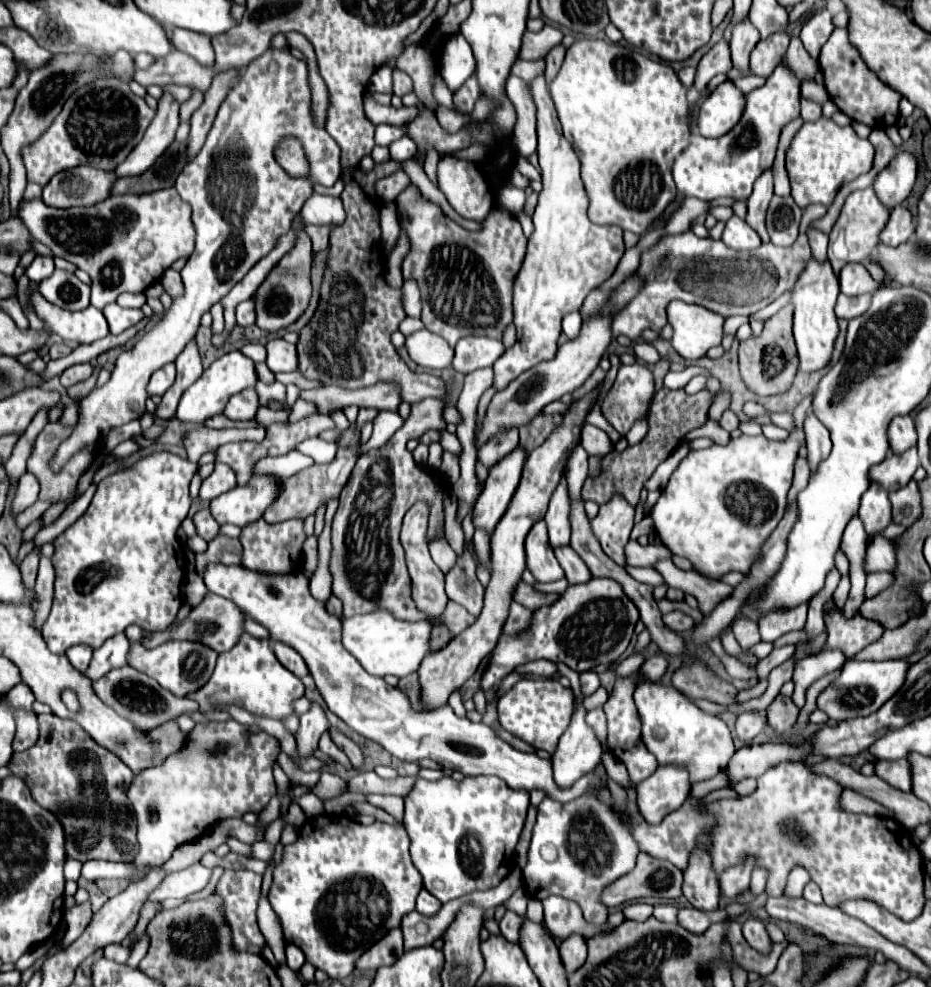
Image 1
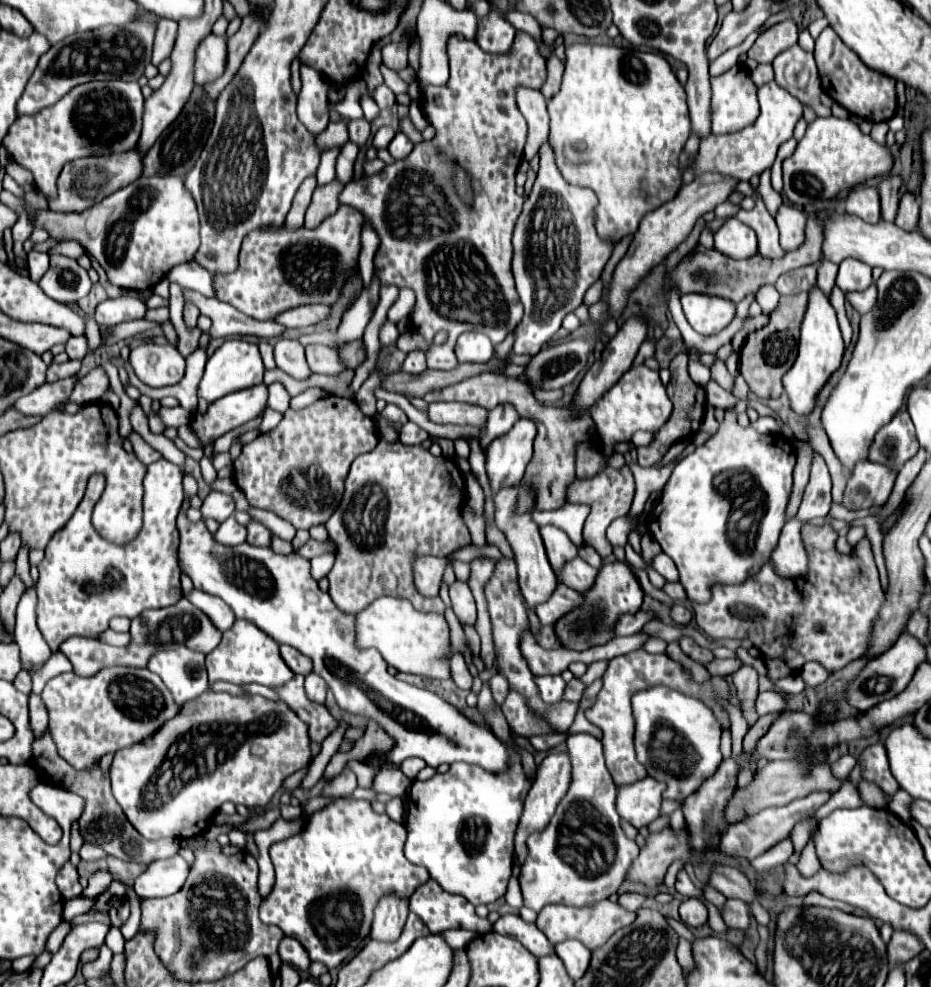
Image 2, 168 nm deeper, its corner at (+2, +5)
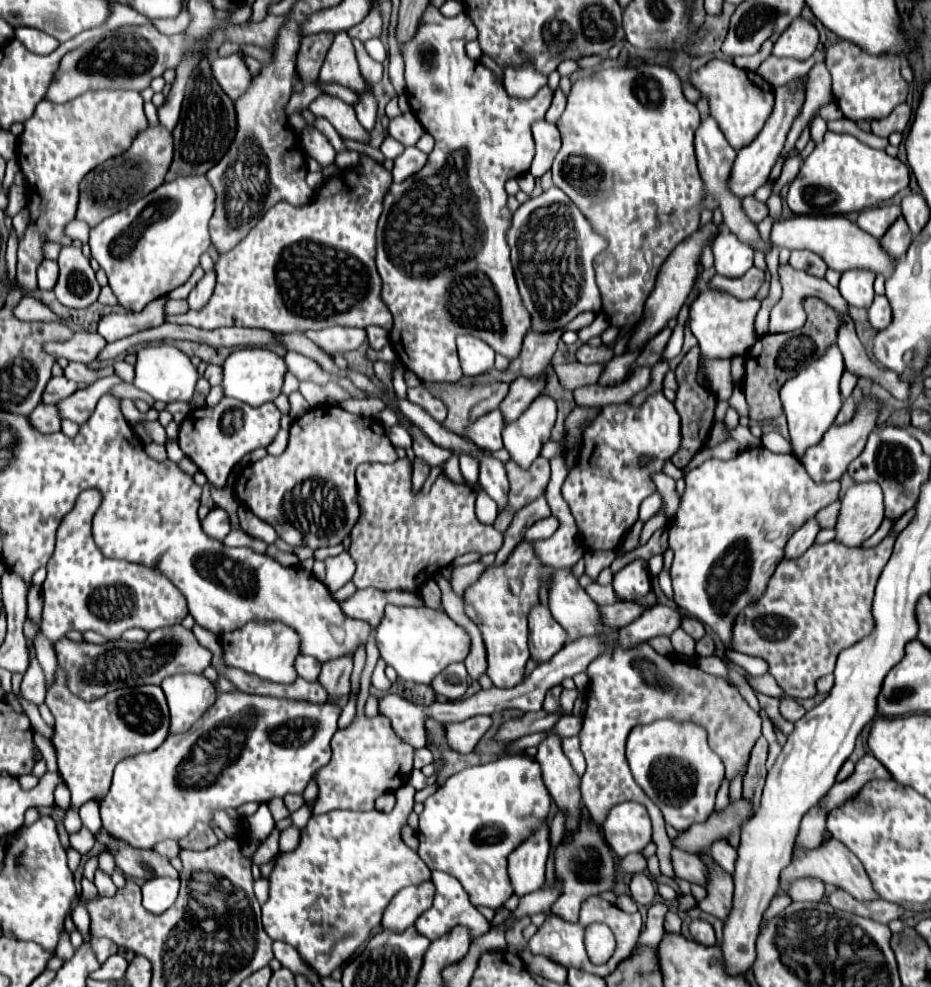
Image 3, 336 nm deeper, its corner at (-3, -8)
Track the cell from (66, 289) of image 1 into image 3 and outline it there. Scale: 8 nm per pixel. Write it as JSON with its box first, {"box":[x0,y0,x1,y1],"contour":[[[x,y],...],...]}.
{"box":[54,248,100,308],"contour":[[[80,248],[60,250],[60,278],[54,288],[56,298],[68,308],[88,308],[96,302],[100,294],[100,284],[96,282],[90,260]]]}

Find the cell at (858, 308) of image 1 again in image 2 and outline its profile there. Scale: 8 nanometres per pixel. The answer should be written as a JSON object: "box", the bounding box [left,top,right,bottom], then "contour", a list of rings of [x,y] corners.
{"box":[845,285,877,313],"contour":[[[871,285],[869,289],[865,289],[861,293],[847,293],[845,297],[847,297],[847,301],[851,303],[851,307],[855,311],[867,313],[875,305],[875,301],[877,301],[877,289],[875,289],[875,285]]]}

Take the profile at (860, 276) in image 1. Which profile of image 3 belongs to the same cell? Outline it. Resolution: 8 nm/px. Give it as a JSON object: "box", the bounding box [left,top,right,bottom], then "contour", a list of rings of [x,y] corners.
{"box":[840,270,874,308],"contour":[[[846,270],[840,278],[840,294],[850,306],[868,308],[874,298],[874,272],[872,270]]]}

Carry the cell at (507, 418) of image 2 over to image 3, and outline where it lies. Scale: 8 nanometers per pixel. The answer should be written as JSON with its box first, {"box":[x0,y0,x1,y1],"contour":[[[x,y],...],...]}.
{"box":[500,376,546,424],"contour":[[[518,376],[518,378],[514,378],[510,382],[510,392],[506,394],[506,398],[500,404],[500,410],[504,414],[506,424],[516,420],[532,404],[532,400],[542,394],[544,386],[546,386],[546,380],[542,376],[536,376],[536,378]]]}

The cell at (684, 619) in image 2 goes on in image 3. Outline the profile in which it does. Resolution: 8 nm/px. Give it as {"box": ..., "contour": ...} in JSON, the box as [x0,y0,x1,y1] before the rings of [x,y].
{"box":[682,618,706,640],"contour":[[[684,618],[684,620],[682,620],[682,628],[684,628],[694,640],[700,640],[700,638],[706,634],[704,624],[702,624],[700,620],[696,620],[696,618]]]}

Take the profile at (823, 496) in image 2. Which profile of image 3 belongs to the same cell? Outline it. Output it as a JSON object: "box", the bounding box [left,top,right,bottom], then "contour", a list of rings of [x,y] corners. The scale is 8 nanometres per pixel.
{"box":[784,518,818,560],"contour":[[[810,518],[800,530],[796,530],[792,534],[792,538],[788,540],[786,548],[784,548],[784,560],[798,560],[814,542],[816,534],[818,534],[818,524],[814,518]]]}

